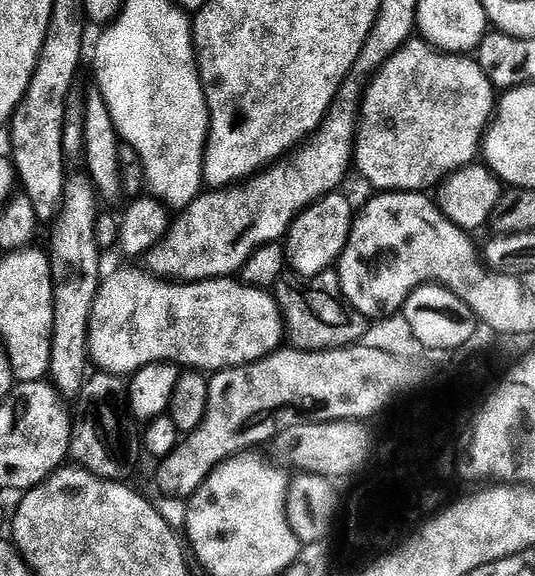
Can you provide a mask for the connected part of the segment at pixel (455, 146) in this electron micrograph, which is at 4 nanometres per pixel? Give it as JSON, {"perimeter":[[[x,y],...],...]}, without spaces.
{"perimeter":[[[412,38],[387,64],[382,65],[374,73],[363,95],[360,105],[360,123],[356,129],[356,143],[354,145],[354,160],[356,161],[357,171],[358,168],[362,171],[363,178],[374,187],[374,190],[381,190],[382,192],[422,192],[423,190],[430,190],[426,188],[432,187],[433,184],[435,186],[441,185],[447,176],[450,176],[453,172],[459,172],[461,168],[466,168],[479,159],[480,149],[483,147],[484,137],[492,123],[495,111],[496,89],[484,74],[484,70],[479,66],[477,59],[466,54],[443,52],[421,38]]]}

